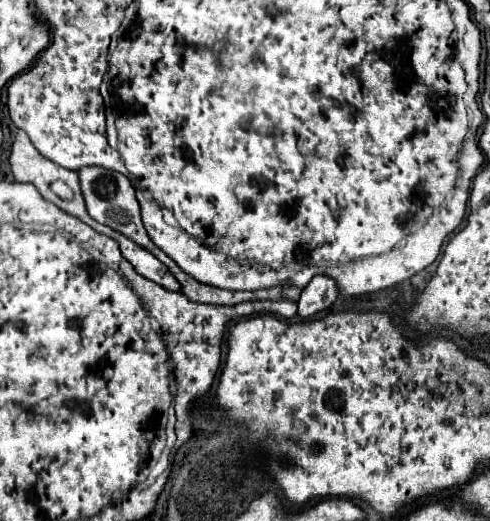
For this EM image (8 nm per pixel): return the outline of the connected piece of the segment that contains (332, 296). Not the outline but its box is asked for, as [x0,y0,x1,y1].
[299,275,339,317]

